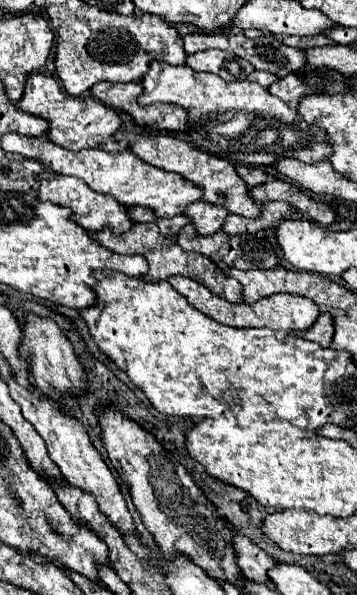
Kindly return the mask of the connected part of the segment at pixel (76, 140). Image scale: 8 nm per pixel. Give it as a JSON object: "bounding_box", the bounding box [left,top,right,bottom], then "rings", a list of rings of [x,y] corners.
{"bounding_box":[16,73,126,151],"rings":[[[32,73],[26,79],[24,95],[20,103],[16,103],[24,113],[42,117],[48,121],[48,139],[64,149],[70,151],[80,151],[86,147],[96,147],[102,151],[122,151],[126,149],[126,141],[116,141],[112,135],[120,127],[120,117],[112,107],[106,107],[104,103],[96,99],[82,99],[82,97],[70,97],[64,93],[58,83],[42,73]]]}

